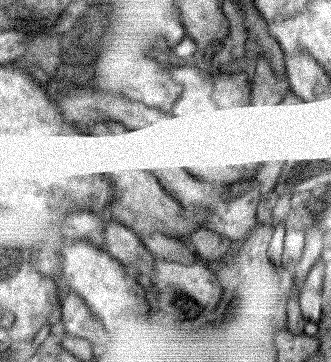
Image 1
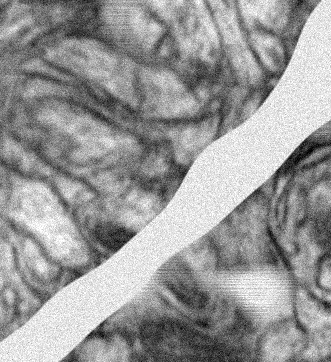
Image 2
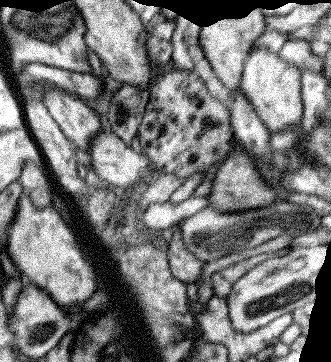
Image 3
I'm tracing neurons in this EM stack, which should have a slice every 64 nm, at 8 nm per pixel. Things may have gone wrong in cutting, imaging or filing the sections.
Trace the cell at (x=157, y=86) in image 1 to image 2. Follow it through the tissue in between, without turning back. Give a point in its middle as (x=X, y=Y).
(x=93, y=60)

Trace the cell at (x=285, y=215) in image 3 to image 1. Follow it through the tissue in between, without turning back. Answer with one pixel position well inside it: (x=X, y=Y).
(x=304, y=173)

